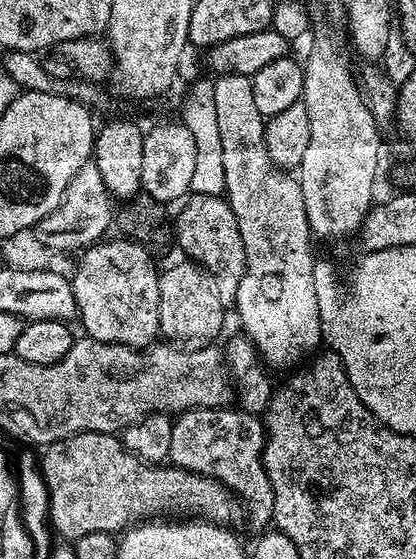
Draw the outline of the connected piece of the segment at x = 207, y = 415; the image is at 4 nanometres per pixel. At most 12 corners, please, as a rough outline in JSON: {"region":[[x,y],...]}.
{"region":[[238,407],[177,414],[169,464],[216,479],[249,528],[274,516],[263,418]]}

